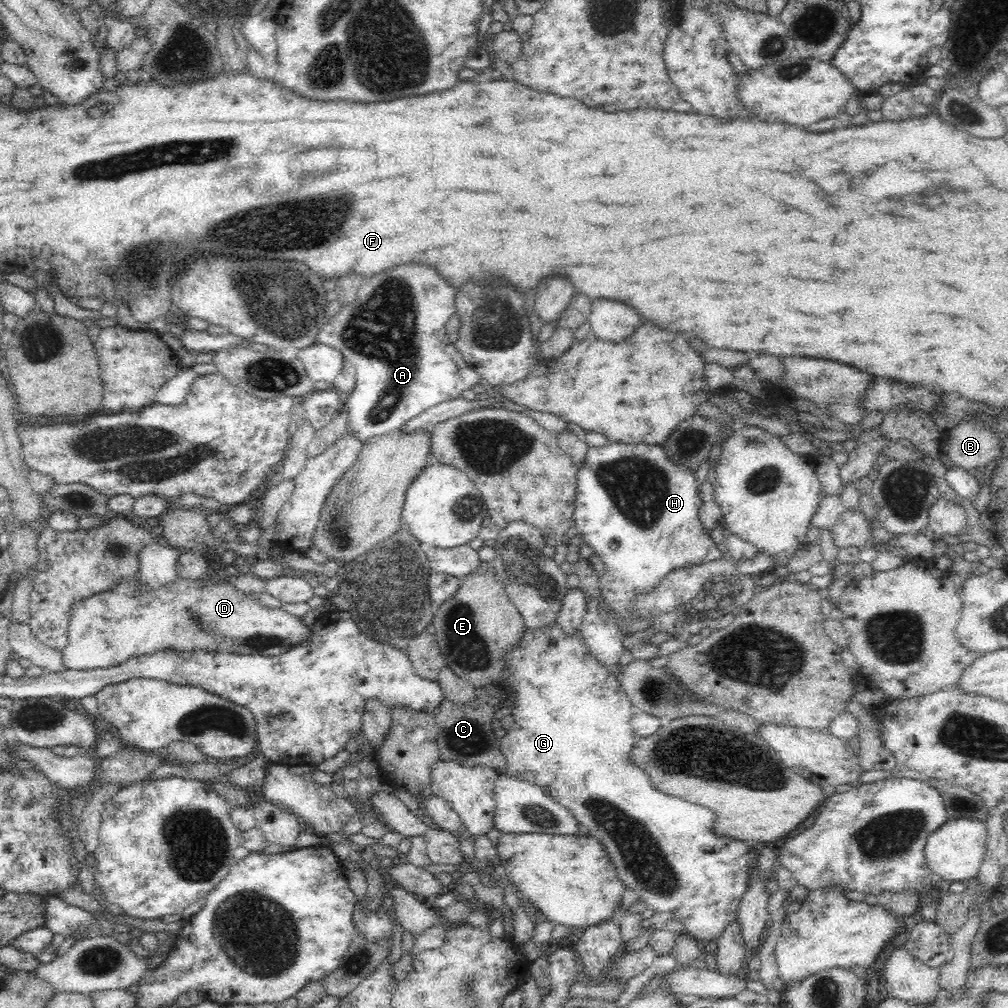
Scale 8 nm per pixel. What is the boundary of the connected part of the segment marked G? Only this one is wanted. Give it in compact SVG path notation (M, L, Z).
M554 622L552 626L548 626L548 630L524 630L524 636L518 642L518 646L508 650L504 669L506 669L506 674L501 679L498 679L495 684L500 687L506 687L507 691L512 689L516 693L516 700L514 700L511 715L509 721L507 721L507 733L500 739L501 751L507 761L507 775L537 784L542 788L548 788L551 791L548 793L548 796L562 806L567 807L572 816L588 828L590 835L594 835L594 837L602 841L604 849L608 851L610 861L616 865L618 878L624 881L624 885L626 885L628 890L636 892L639 899L645 902L650 911L654 913L672 913L674 920L683 922L683 932L690 934L690 936L703 944L710 945L712 941L718 939L724 928L738 918L739 902L742 900L742 895L747 891L749 874L752 871L758 871L759 873L757 857L761 845L752 847L750 843L746 843L743 840L714 834L715 812L711 810L708 812L709 808L700 808L697 804L686 802L683 798L664 796L663 792L659 790L656 792L656 789L652 788L653 784L648 779L646 771L636 767L629 757L629 752L636 739L633 736L631 725L631 720L636 710L628 696L623 692L616 676L610 674L610 669L600 664L598 658L592 655L591 649L586 645L579 631L574 632L572 636L566 636L557 622Z

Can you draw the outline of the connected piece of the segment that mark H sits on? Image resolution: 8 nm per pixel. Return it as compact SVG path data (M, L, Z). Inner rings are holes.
M609 442L601 447L588 447L586 451L585 459L576 474L573 519L581 542L589 544L604 561L604 572L598 576L603 600L612 611L626 619L638 620L636 613L630 615L627 611L633 596L655 589L669 572L686 565L725 557L710 538L710 530L703 529L698 520L698 510L703 504L698 486L702 482L694 477L695 471L668 458L661 444ZM612 542L618 544L616 550L612 548Z

